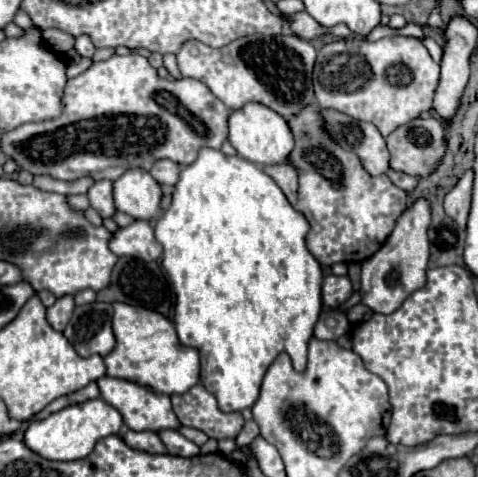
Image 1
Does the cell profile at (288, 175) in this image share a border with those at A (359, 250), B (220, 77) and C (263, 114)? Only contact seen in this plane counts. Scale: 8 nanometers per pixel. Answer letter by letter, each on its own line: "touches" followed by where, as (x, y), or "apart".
A: touches (298, 180)
B: apart
C: touches (275, 164)

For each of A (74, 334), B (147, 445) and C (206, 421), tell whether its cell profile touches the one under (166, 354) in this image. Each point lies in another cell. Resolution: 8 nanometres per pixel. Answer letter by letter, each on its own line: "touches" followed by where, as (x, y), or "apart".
A: touches (112, 330)
B: apart
C: touches (185, 391)

